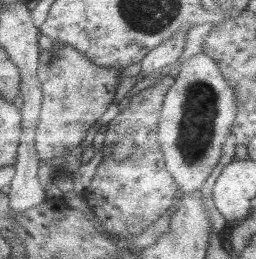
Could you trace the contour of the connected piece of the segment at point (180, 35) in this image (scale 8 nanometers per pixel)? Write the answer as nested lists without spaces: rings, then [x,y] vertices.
[[[185,29],[177,30],[177,33],[143,55],[139,61],[143,78],[151,76],[153,72],[162,69],[165,65],[173,66],[178,62],[179,55],[183,52],[185,34]]]

